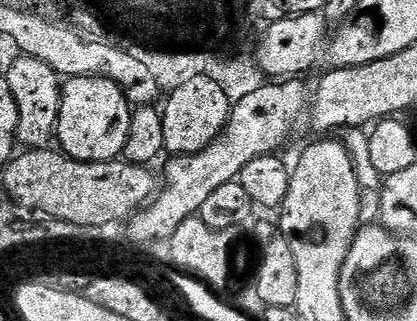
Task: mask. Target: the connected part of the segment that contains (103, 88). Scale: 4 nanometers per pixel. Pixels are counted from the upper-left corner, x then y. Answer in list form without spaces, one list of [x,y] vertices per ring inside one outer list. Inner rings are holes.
[[[100,75],[68,77],[60,89],[60,108],[54,136],[59,150],[83,163],[110,163],[124,154],[133,108],[125,88]]]

